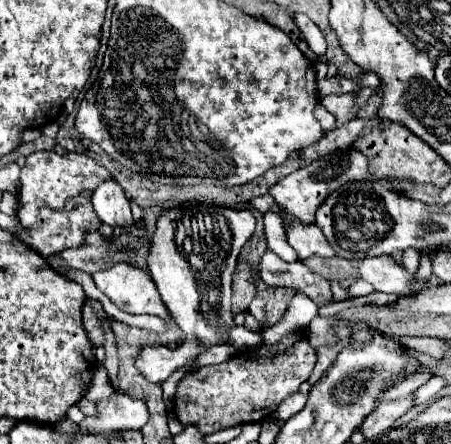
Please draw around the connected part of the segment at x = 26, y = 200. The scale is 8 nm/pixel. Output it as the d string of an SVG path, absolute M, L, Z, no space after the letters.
M36 151L36 153L32 153L32 155L28 155L26 157L26 165L22 167L22 171L20 171L20 193L18 193L18 203L20 203L20 207L18 207L18 221L20 221L20 225L24 227L24 229L30 229L34 223L36 223L36 219L38 219L38 211L42 209L42 207L50 207L52 211L62 211L64 209L64 205L72 199L72 197L78 197L80 193L84 193L84 191L94 191L100 183L104 183L104 181L108 181L110 179L110 173L108 173L108 169L106 167L102 167L102 165L98 165L92 157L88 157L88 155L80 155L80 153L66 153L66 155L58 155L56 151Z

